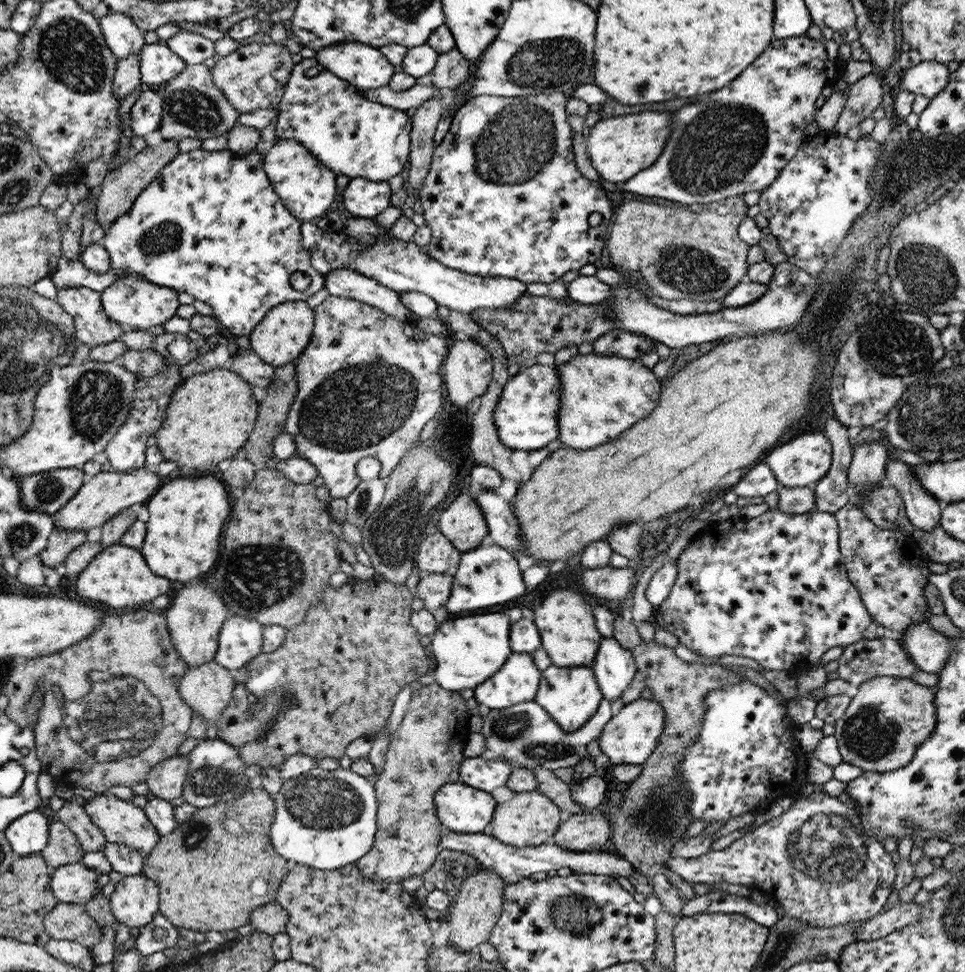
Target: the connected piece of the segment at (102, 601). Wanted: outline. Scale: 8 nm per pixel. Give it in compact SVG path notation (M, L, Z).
M120 543L105 547L92 559L92 562L74 578L76 593L85 601L92 601L102 607L132 608L138 605L148 605L152 599L160 596L171 588L171 580L152 574L144 556L139 549Z

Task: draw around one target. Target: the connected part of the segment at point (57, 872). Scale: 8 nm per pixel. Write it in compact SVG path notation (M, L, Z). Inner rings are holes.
M82 862L65 864L52 870L50 890L59 902L85 906L100 893L99 875Z

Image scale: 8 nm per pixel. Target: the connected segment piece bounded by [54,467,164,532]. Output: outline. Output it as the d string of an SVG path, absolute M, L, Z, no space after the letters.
M145 467L126 472L101 470L98 474L86 478L82 488L68 501L68 504L55 513L54 526L60 527L60 529L70 529L70 531L88 532L95 526L108 523L114 515L120 514L132 504L148 502L164 484L163 480L164 478L160 477L158 473L146 470Z

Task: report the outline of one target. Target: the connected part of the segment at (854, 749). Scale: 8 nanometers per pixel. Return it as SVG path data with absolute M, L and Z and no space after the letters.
M877 676L863 683L846 708L846 712L835 722L835 733L842 762L860 767L863 772L892 772L905 768L914 759L920 744L928 740L936 728L935 692L908 678Z

